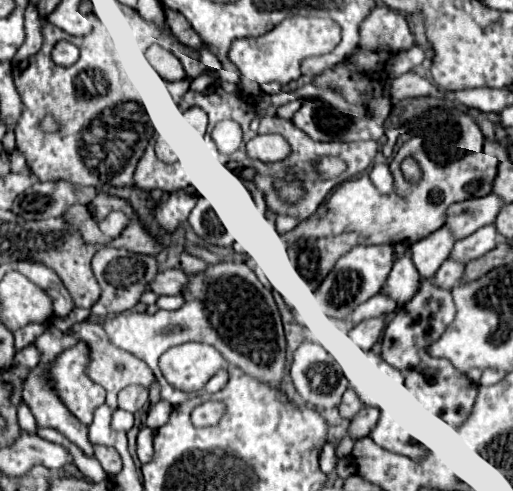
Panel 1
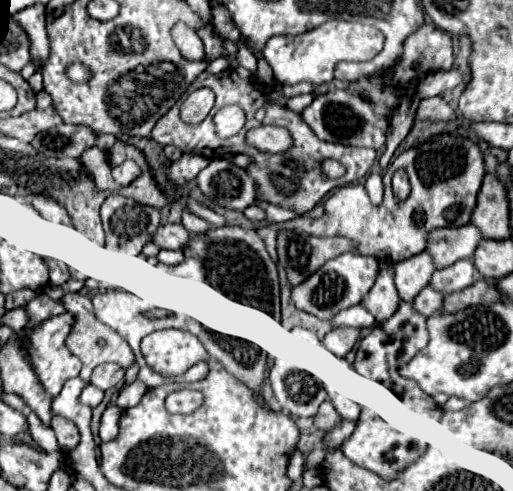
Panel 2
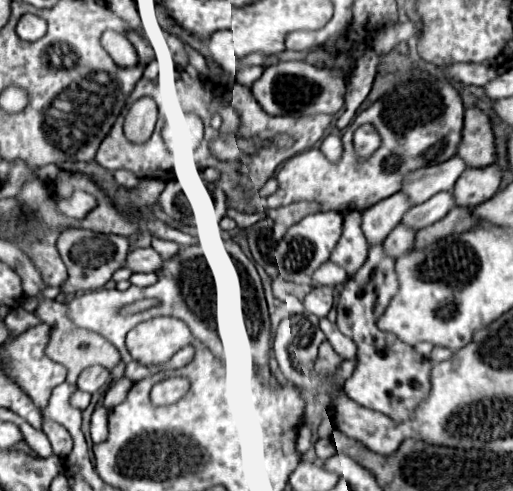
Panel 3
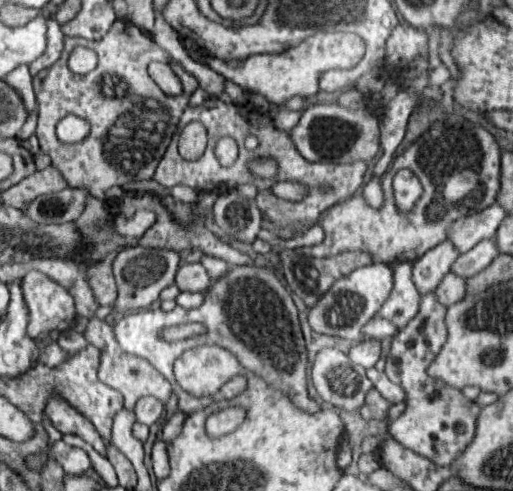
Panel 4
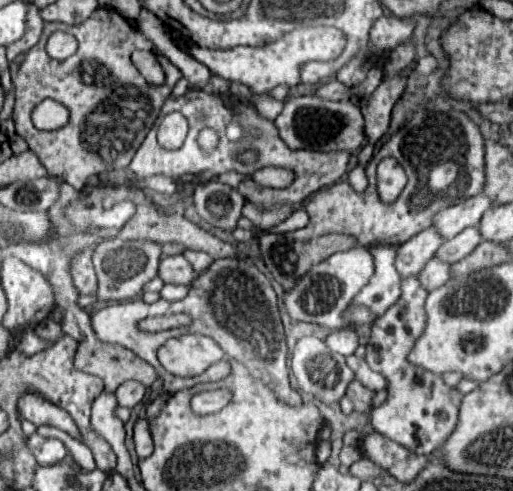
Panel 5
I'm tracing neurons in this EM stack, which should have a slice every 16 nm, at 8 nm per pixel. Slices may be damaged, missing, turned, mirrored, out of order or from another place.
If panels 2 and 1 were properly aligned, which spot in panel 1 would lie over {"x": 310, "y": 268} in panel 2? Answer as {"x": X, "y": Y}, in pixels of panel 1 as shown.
{"x": 320, "y": 273}

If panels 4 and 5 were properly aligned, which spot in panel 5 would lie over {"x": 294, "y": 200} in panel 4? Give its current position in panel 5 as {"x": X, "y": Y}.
{"x": 278, "y": 186}

